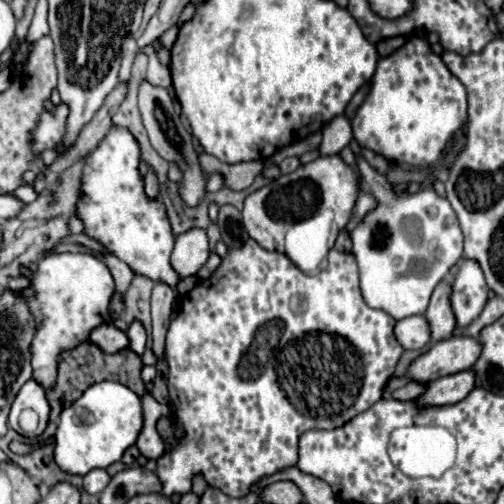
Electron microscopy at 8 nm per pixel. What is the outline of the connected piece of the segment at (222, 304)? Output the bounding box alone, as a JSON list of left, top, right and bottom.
[156,239,402,497]

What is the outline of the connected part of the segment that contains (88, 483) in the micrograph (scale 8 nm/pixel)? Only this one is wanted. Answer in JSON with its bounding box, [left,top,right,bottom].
[84,469,110,495]

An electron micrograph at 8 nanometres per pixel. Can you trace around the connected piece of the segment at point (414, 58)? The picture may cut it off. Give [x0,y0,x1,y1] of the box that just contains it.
[352,35,468,165]

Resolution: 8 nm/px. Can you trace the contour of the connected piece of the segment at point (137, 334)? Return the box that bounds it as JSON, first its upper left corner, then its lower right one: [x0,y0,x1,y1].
[126,321,146,355]

